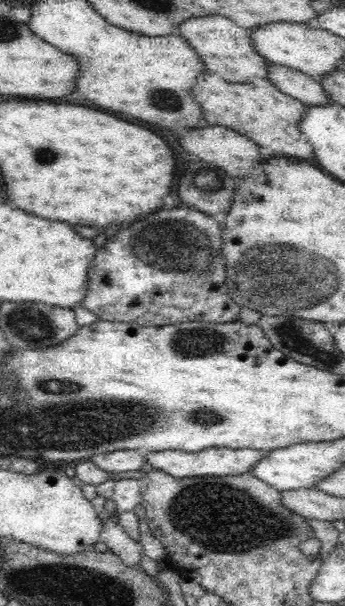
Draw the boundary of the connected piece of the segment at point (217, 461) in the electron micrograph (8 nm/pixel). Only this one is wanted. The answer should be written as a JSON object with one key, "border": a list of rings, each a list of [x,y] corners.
{"border":[[[220,447],[205,448],[200,452],[180,452],[179,450],[165,450],[162,452],[146,453],[145,469],[159,470],[166,472],[173,478],[198,477],[203,475],[211,476],[233,476],[251,473],[253,466],[257,466],[259,460],[267,456],[267,451],[253,449],[234,450]]]}

